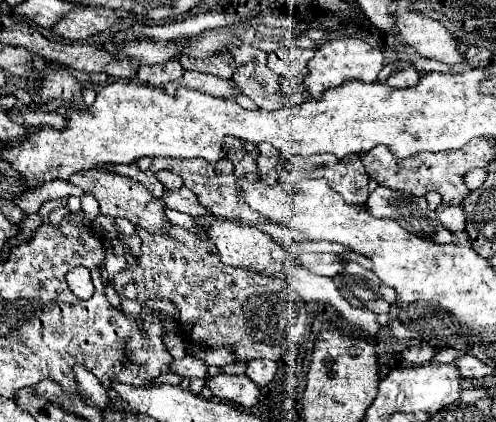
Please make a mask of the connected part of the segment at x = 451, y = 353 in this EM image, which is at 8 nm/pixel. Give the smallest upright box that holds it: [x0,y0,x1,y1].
[432,347,468,363]

